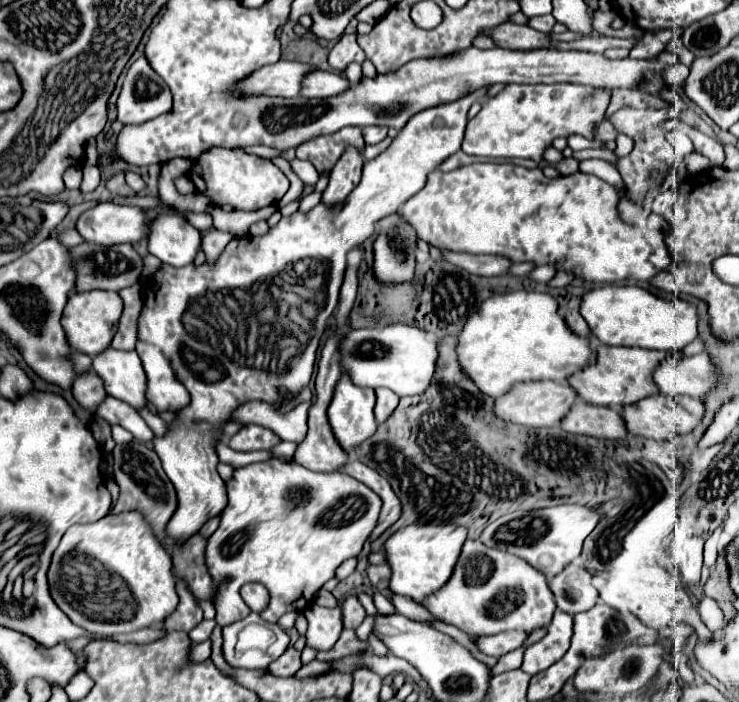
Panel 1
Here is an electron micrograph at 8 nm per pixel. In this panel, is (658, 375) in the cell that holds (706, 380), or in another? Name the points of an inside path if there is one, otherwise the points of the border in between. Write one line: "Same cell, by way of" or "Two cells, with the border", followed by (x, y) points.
Same cell, by way of (683, 372)

